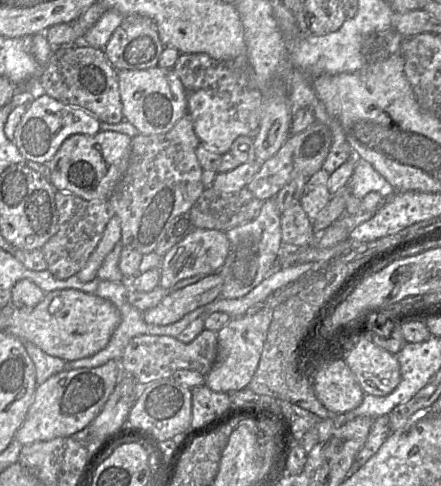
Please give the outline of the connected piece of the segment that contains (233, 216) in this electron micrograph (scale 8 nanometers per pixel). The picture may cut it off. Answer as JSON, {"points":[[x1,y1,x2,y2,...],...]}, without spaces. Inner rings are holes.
{"points":[[210,185,204,189,189,212,196,228,214,229,226,232,231,228,254,219,258,215,263,202,264,201,256,198,247,186,234,192,222,192]]}

